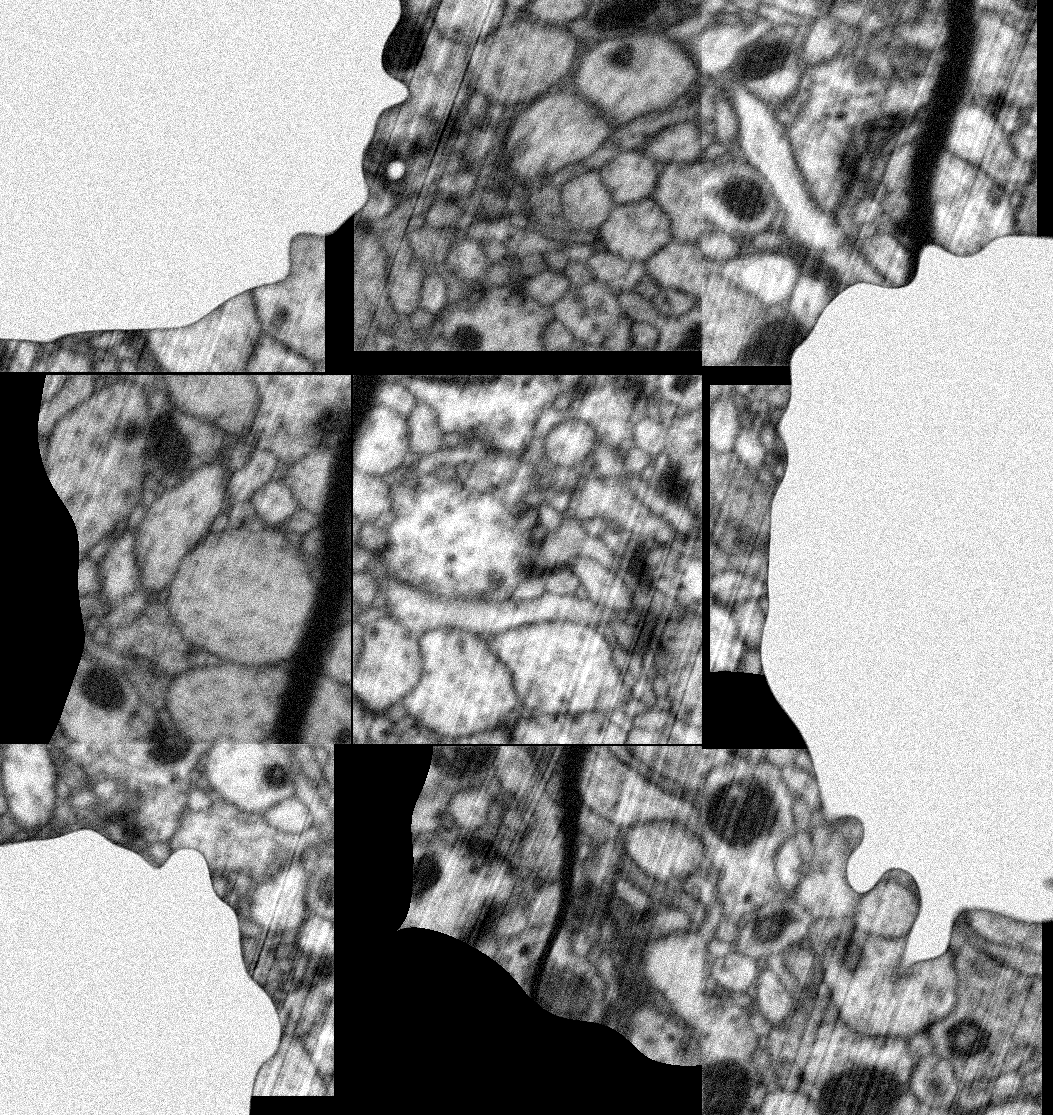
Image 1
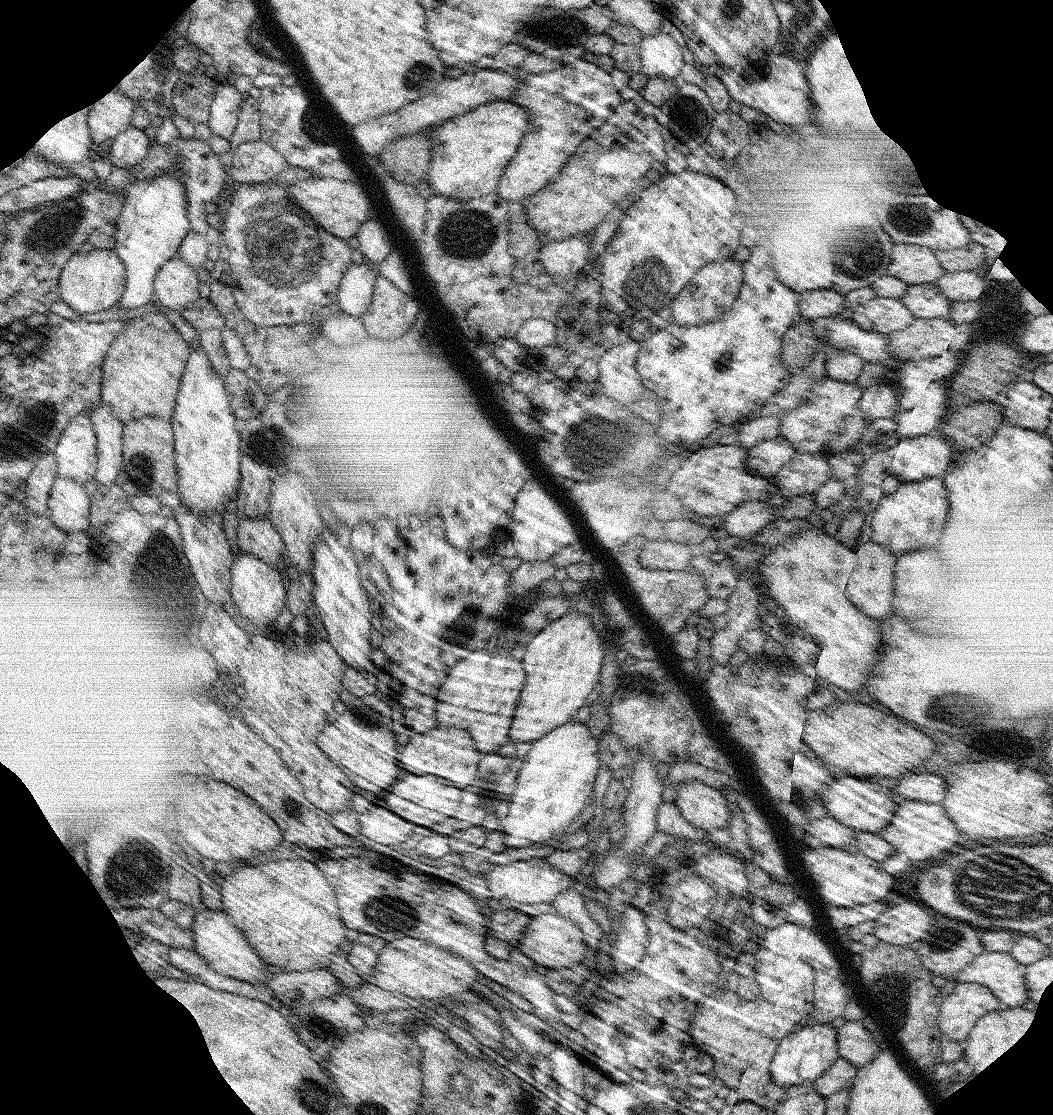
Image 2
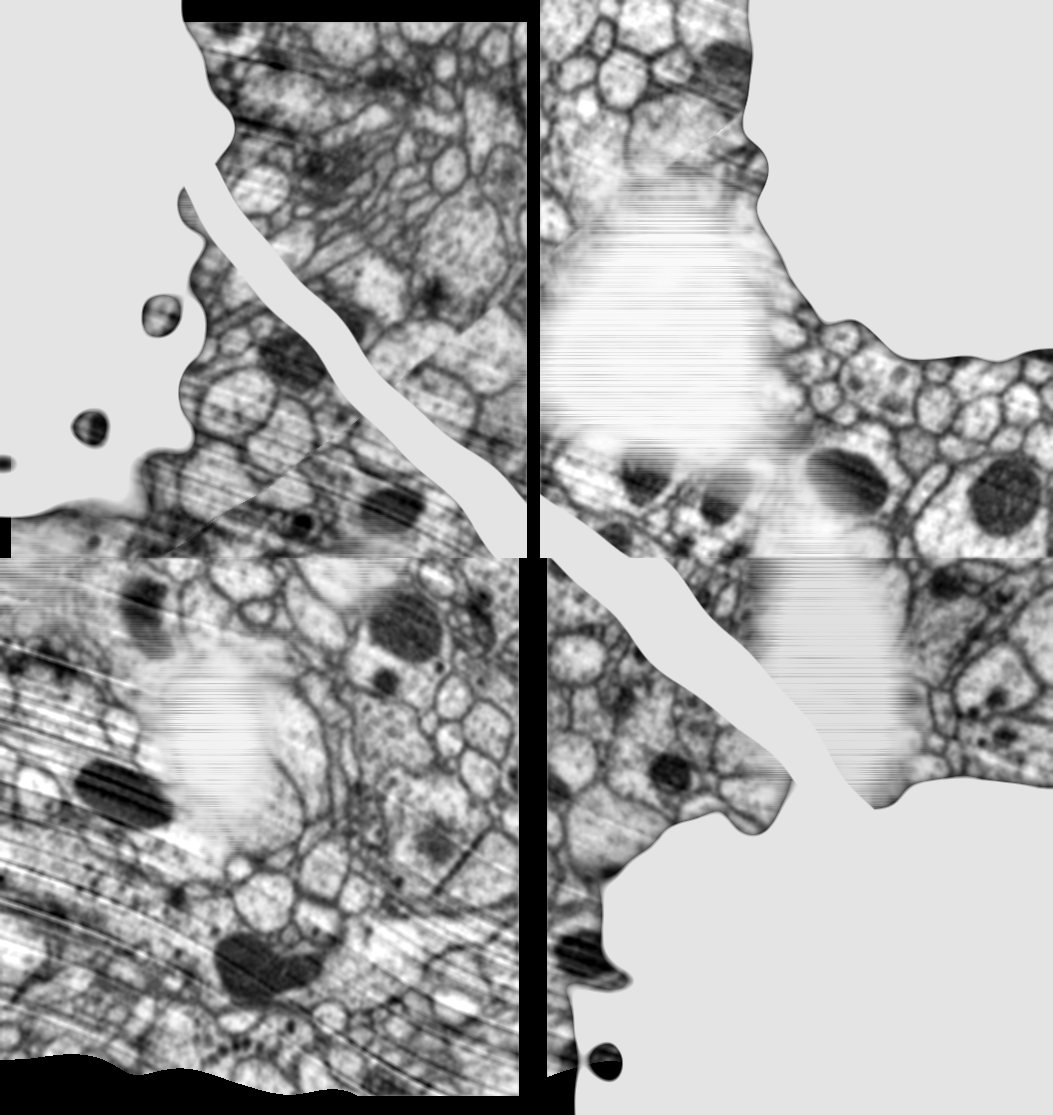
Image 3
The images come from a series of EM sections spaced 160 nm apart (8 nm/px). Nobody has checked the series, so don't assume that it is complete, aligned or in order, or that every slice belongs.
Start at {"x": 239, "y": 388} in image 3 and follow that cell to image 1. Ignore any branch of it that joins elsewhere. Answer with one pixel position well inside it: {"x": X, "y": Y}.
{"x": 342, "y": 654}

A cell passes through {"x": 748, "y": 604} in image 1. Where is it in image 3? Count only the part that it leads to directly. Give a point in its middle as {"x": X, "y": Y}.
{"x": 347, "y": 1066}

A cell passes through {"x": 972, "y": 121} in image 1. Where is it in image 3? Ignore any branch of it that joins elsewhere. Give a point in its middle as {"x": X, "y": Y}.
{"x": 241, "y": 579}

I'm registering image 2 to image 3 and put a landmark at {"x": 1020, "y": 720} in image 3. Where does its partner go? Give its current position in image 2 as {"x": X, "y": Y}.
{"x": 758, "y": 43}

